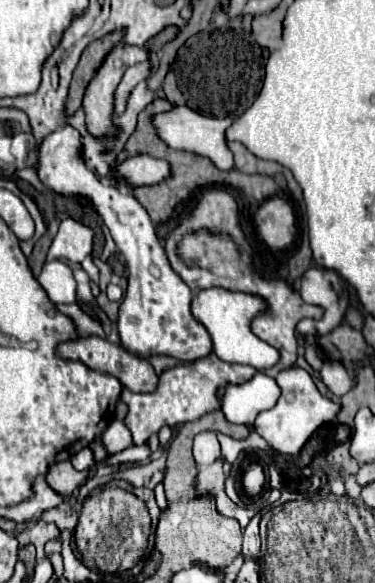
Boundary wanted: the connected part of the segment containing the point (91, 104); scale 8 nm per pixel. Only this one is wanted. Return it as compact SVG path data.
M115 45L109 55L105 55L105 63L97 69L97 75L89 81L89 87L83 95L83 109L87 119L87 129L93 135L113 133L111 115L113 115L113 91L129 65L147 59L147 51L141 47Z

